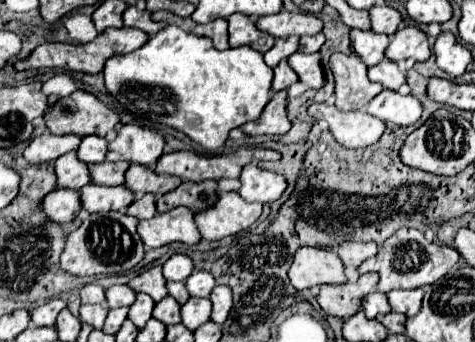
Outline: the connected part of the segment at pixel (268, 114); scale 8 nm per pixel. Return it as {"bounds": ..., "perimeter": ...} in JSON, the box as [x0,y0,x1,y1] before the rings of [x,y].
{"bounds":[240,90,290,136],"perimeter":[[[286,90],[278,92],[264,108],[262,116],[254,122],[240,126],[240,130],[248,136],[262,136],[262,134],[286,134],[290,130],[290,120],[286,116]]]}

